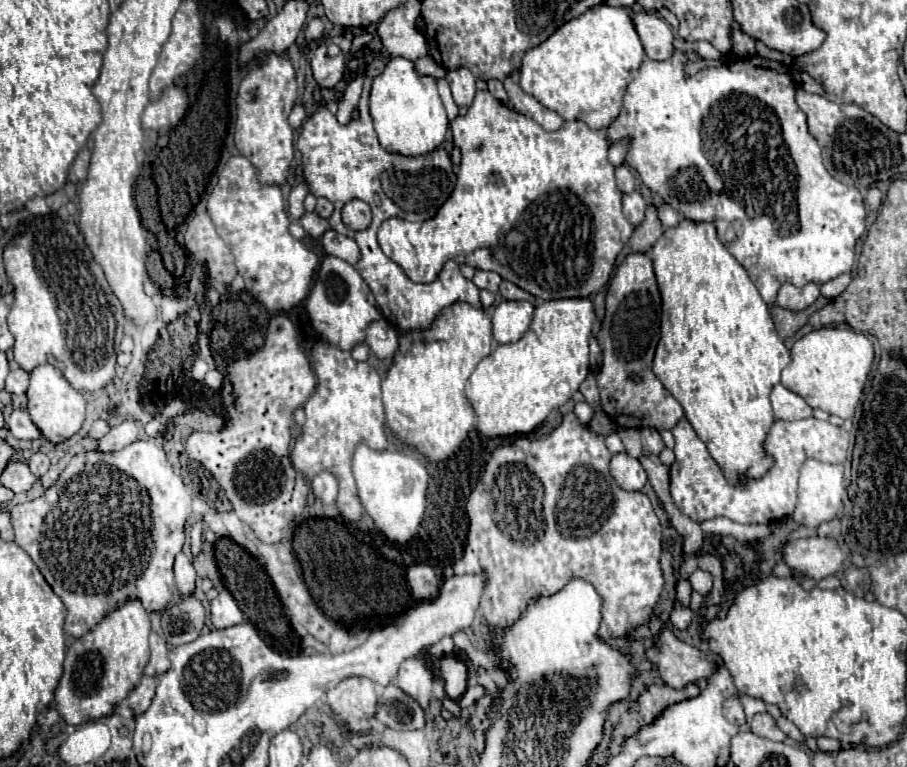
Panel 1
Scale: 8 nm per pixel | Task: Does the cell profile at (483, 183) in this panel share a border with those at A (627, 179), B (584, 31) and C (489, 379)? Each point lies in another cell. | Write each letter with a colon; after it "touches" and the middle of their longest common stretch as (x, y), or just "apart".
A: touches (615, 181)
B: touches (586, 124)
C: touches (565, 298)

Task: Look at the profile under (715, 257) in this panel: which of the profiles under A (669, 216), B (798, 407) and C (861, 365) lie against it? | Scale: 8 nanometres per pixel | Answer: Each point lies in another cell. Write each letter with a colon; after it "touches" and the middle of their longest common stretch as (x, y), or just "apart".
A: touches (673, 226)
B: touches (770, 401)
C: touches (786, 365)

